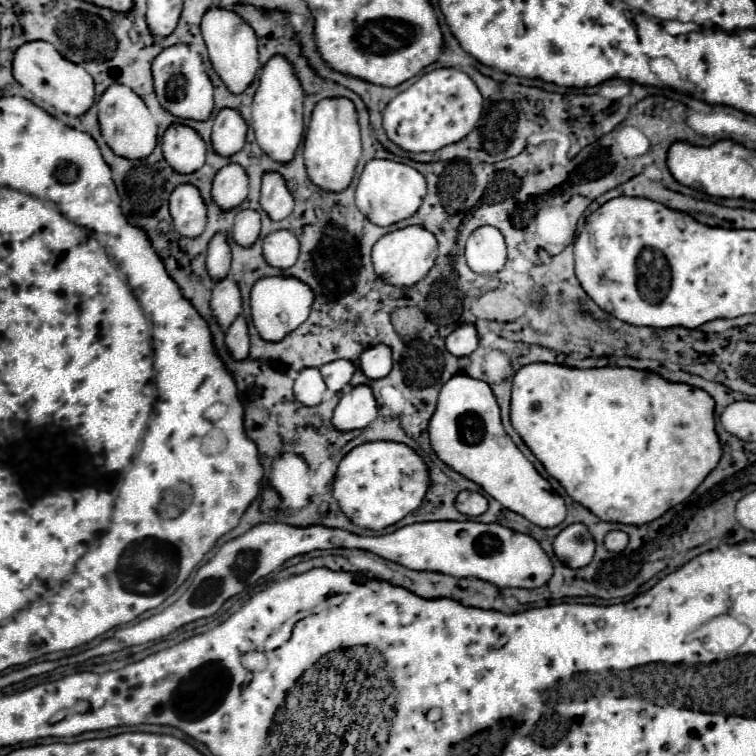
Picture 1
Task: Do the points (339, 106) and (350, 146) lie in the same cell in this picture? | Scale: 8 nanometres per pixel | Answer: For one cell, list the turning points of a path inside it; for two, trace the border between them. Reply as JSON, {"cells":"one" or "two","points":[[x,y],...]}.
{"cells":"one","points":[[342,126]]}

